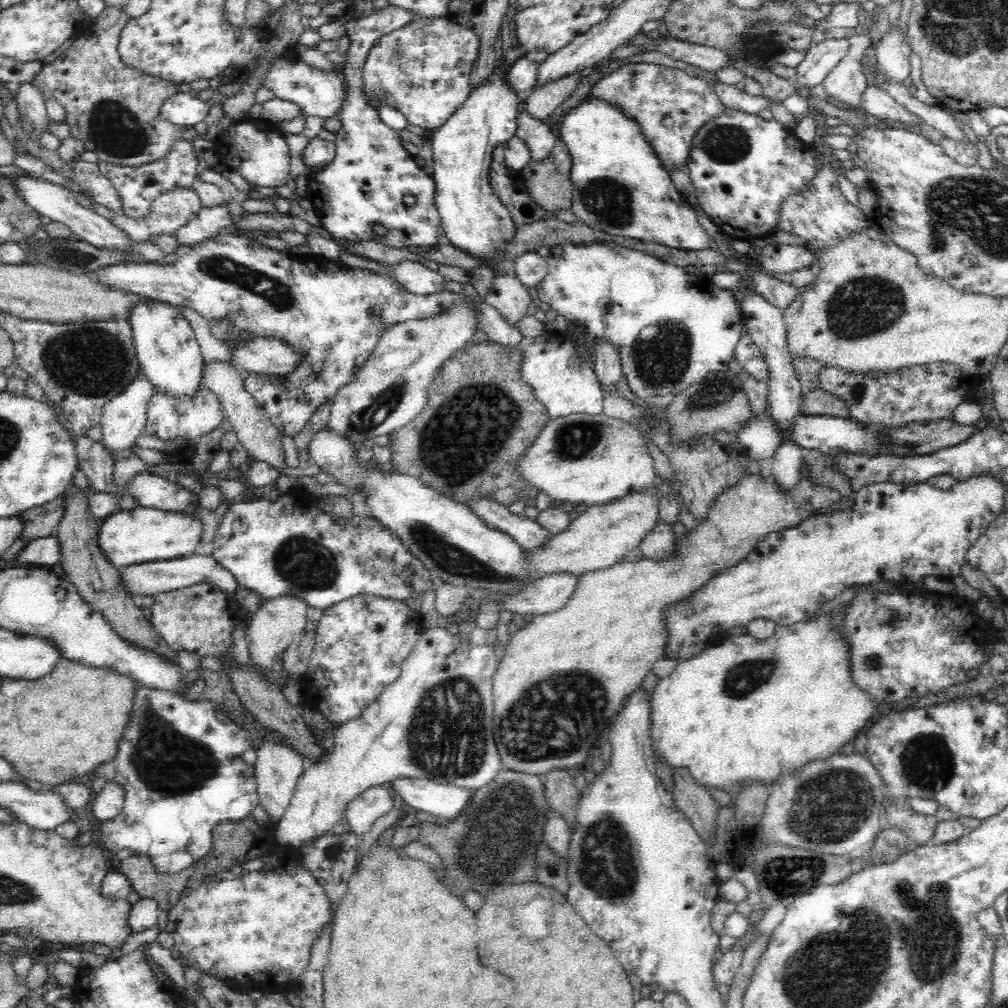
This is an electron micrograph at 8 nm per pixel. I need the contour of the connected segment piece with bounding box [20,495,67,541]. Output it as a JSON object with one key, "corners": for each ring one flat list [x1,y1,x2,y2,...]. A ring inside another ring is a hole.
{"corners":[[62,495,43,506,22,512,20,517,24,517,26,526,24,526,24,532,20,534,20,537,33,541,40,537,50,536,53,528,59,524,62,516,66,514,66,509,67,498]]}

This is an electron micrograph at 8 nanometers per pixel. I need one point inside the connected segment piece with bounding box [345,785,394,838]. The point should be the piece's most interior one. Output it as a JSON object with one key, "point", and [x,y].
{"point":[361,813]}

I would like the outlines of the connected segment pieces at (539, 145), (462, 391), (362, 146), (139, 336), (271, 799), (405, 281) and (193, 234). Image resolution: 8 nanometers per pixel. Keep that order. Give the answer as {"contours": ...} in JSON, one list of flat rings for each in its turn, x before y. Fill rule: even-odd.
{"contours":[[[526,110,517,116,515,135,526,141,530,149,530,158,534,161,550,155,556,140,560,139,558,135,552,133,549,123,534,118,534,115,530,115]],[[488,339,468,342,441,367,438,377,428,388,426,408,412,422,389,434,391,470,418,477,422,484,438,488,438,492,458,502,470,492,472,496,480,493,506,507,518,501,536,499,541,490,524,479,520,473,520,460,551,418,530,383,522,377,524,366,525,352,512,345,492,343]],[[390,3,390,6,386,6,386,8,380,8,380,10,368,14,364,18,354,18,345,25,350,46,343,54,344,61,340,66,340,74,345,83,345,95,337,112,341,120,341,128,337,132,337,138,334,141,335,155,326,166,312,174,310,179,317,185,308,185,306,194,306,197,313,204,315,214,320,219,320,225,325,229,325,232,330,232,335,237,334,242,339,245,340,240,348,240,349,242,374,240,390,247,410,250,408,247,411,246,437,246,438,238,444,234,442,221,434,200,435,182,430,175,430,171,416,164,414,157,402,145,399,131,388,127,380,119,380,111,370,100,363,80,363,66,374,41,384,33,398,30,398,28,407,26,409,22,419,18,420,16,414,11,408,11,408,9],[404,196,415,196,416,202,413,205,406,205,402,201],[376,224,386,230,382,236,374,232]],[[140,300,129,310,127,321,139,366,150,384,170,395,193,395,201,386,204,361,194,330,180,309,158,300]],[[269,734,268,738,264,738,264,742,260,742,256,748,257,760,253,768,255,769,255,780,257,783,257,793,259,794,259,804,265,809,269,817,280,820,287,806,293,797,296,785,300,776,305,772,305,761,298,752,294,751,276,737]],[[404,260,400,264,388,266,392,277,404,290,414,295,428,296,444,291,445,278,421,262]],[[225,200,212,206,203,206,195,218,186,227,180,228,174,236,179,239,181,246,200,244,211,237,217,236,225,228,232,228,235,218]]]}

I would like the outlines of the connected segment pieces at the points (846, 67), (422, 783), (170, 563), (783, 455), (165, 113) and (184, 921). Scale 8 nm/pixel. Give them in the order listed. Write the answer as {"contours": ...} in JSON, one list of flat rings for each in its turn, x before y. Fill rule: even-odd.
{"contours":[[[858,38,851,41,848,52,842,60,834,66,823,80,823,86,830,98,839,104,848,104,854,109,860,109,861,94,871,77,864,71,863,53,867,38]],[[397,779,390,784,408,807,444,820,456,820,470,806,472,796,476,794,476,789,465,789,454,783,440,784,426,779]],[[208,550,195,552,193,555,177,557,172,560,152,560,150,562,130,565,120,569,120,575,124,579,126,591,130,594,140,594,144,596,153,595,159,592,173,591,174,589,188,588,194,584,211,584,223,590,227,595,233,596,240,588,238,579,230,569,226,569,220,564]],[[782,444,774,454,770,474,782,489,789,489,799,479,804,455,802,450,791,444]],[[179,90,167,96,159,104,159,118,178,127,193,127,208,114,210,103]],[[273,849,266,854,256,858,249,858,229,867,224,867,219,871,214,871,205,876,205,879,198,883,194,888,186,891,172,908,168,910,168,922,165,930,174,939,173,948,178,950,192,966,199,972,206,972,209,976,222,980,230,989,242,993,263,992,263,994,272,994,272,992,284,993,291,989,295,990,297,982,301,980,302,972,308,968,310,958,312,958,312,946,316,940,322,936,324,928,330,928,333,924,333,910,330,895,324,888,324,885,314,877,312,869,302,865,299,858,299,852,296,849]]]}

